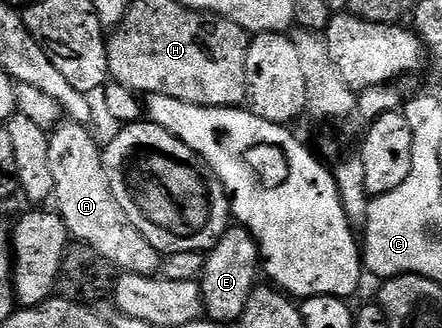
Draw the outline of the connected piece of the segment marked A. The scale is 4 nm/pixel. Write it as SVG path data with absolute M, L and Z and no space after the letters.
M67 120L49 134L48 167L52 167L54 184L53 204L56 212L64 219L66 230L75 242L91 245L97 253L104 255L115 270L135 273L145 277L155 276L161 270L163 258L158 249L132 227L124 215L120 203L108 187L108 175L102 162L103 146L98 145L91 130L85 125Z

